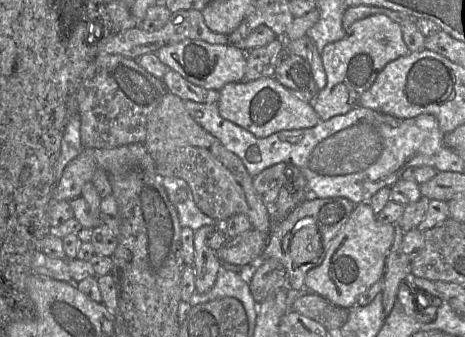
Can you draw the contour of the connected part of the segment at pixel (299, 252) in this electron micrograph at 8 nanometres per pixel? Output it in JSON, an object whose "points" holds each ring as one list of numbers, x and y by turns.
{"points":[[316,223,300,228,290,243,290,257,297,266,313,262,322,250,322,238]]}

